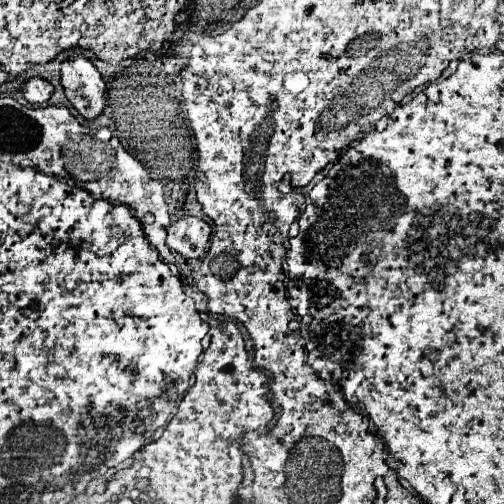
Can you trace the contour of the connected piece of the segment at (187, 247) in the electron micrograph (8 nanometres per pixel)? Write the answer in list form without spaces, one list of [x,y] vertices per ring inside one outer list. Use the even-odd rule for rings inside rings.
[[[182,216],[166,228],[166,244],[184,258],[200,258],[210,240],[210,226],[194,216]]]

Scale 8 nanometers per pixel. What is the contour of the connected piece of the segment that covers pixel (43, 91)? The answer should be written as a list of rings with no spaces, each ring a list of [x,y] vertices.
[[[34,76],[34,78],[28,78],[28,80],[24,82],[22,92],[24,92],[24,98],[26,98],[28,102],[32,102],[32,104],[42,104],[42,102],[46,102],[46,100],[52,96],[54,88],[50,86],[48,80]]]

